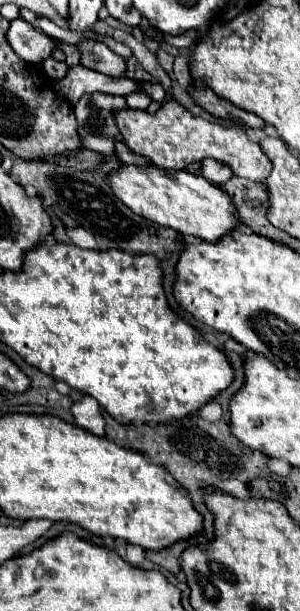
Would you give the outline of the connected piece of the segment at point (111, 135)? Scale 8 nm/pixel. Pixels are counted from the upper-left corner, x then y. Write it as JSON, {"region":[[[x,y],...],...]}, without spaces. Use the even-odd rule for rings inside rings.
{"region":[[[84,95],[82,103],[76,103],[76,119],[78,119],[78,135],[86,141],[84,145],[96,153],[110,155],[114,153],[112,139],[120,139],[116,131],[116,123],[112,119],[112,111],[126,107],[124,97],[114,95]],[[88,99],[92,99],[92,109],[88,107]]]}

